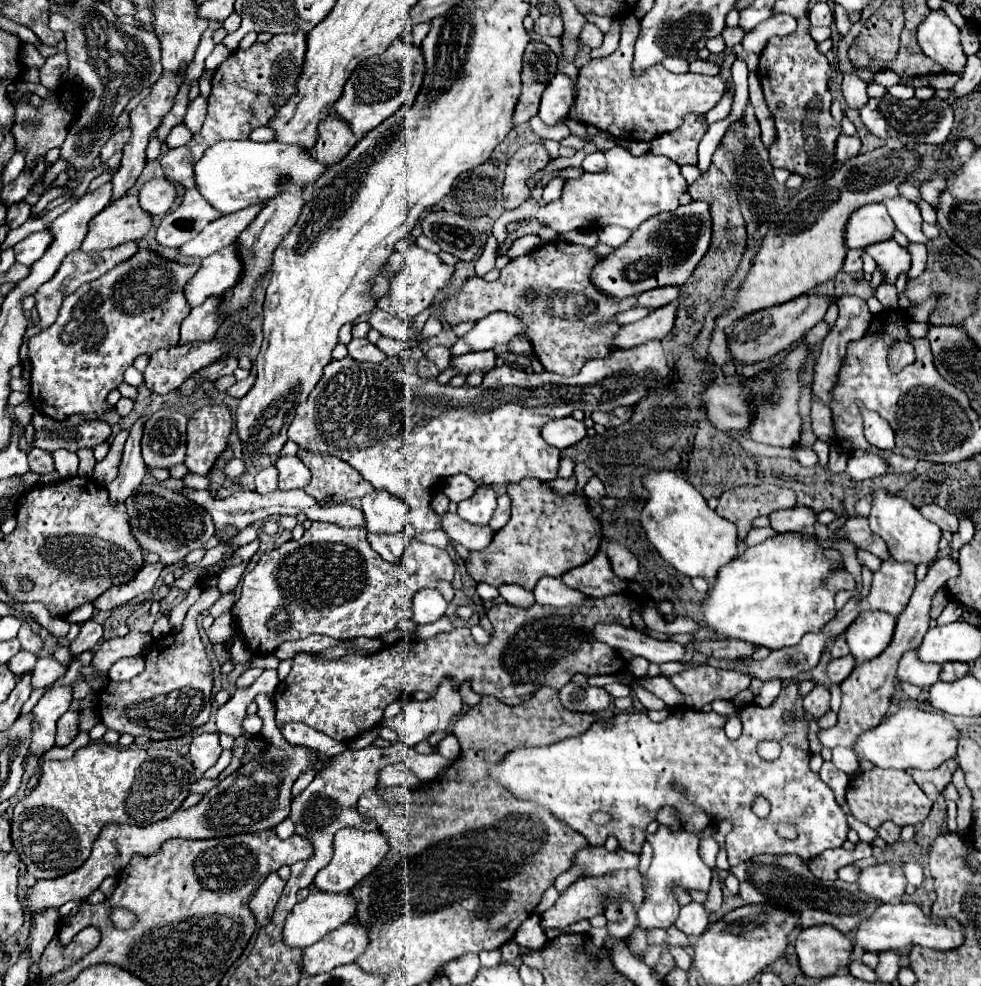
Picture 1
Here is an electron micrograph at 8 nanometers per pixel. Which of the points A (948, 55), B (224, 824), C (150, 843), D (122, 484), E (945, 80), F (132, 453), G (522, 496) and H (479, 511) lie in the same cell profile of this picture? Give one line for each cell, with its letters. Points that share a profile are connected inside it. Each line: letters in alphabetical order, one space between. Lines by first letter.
A
B C
D F
E
G
H

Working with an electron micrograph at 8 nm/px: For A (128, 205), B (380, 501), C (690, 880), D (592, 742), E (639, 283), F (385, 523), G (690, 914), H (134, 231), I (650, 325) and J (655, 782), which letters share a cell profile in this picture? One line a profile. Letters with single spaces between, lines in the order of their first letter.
A H
B F
C
D J
E
G
I

